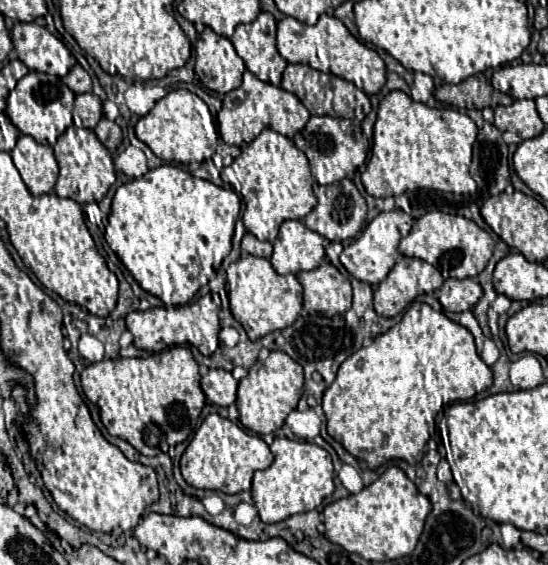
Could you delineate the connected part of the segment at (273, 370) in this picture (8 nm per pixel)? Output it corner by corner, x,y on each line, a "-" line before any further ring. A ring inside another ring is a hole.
274,350
266,360
258,360
250,370
244,380
238,382
238,412
240,412
240,422
248,430
256,434
270,434
276,432
286,416
298,406
298,400
302,396
304,388
304,372
298,362
294,362
288,354

